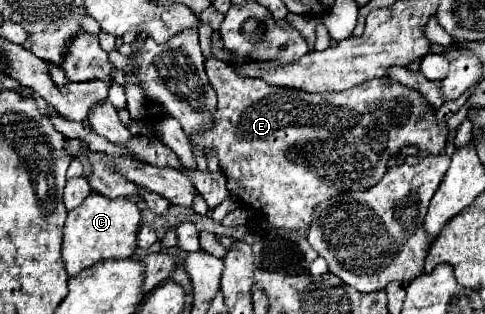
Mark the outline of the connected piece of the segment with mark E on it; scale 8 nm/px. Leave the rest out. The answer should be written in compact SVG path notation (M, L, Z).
M214 57L206 59L204 65L210 87L218 95L218 107L212 115L212 129L206 129L192 139L204 149L204 153L216 151L220 169L226 175L228 191L244 205L258 209L278 231L298 231L306 237L318 203L332 199L338 193L366 191L376 185L386 173L392 155L404 145L416 145L420 151L432 155L438 155L446 147L446 123L436 123L434 113L418 91L388 77L366 81L366 85L340 93L304 93L240 75L230 63Z

